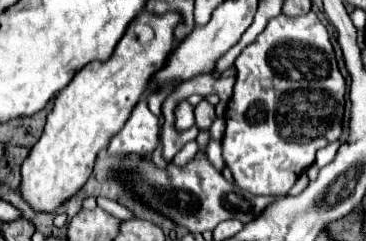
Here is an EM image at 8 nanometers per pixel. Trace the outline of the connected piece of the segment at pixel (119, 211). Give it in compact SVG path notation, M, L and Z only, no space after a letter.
M98 197L97 205L110 215L119 218L120 220L134 219L135 216L132 211L128 210L121 204L111 199Z

